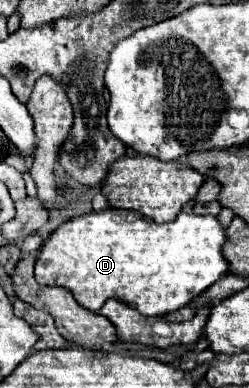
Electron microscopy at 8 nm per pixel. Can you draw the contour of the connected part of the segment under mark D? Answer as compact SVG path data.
M133 210L89 212L63 222L45 240L35 262L35 280L45 286L67 288L75 300L91 312L97 312L105 300L115 298L133 306L143 316L163 316L191 304L193 298L205 292L227 272L227 262L221 252L223 244L225 228L215 216L179 212L173 222L155 224Z

